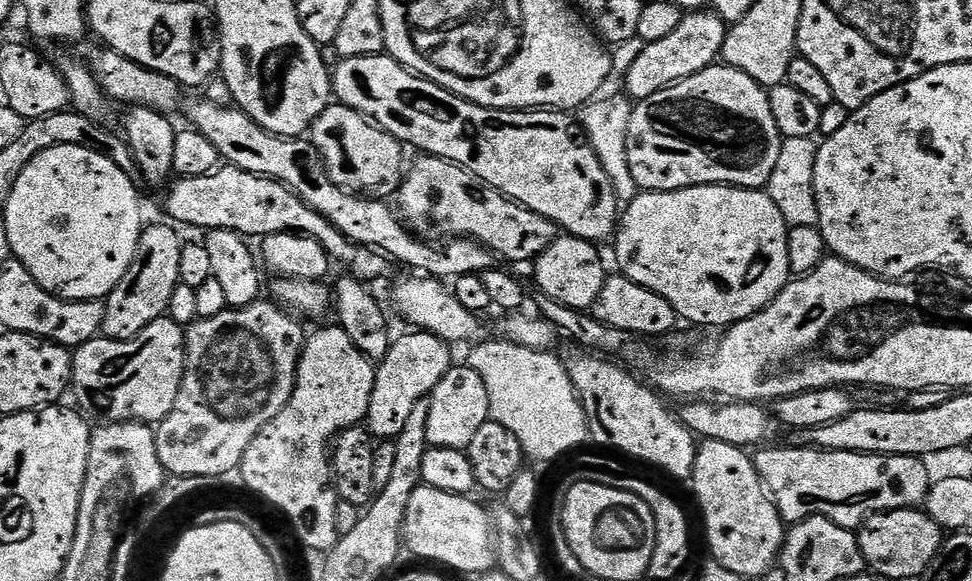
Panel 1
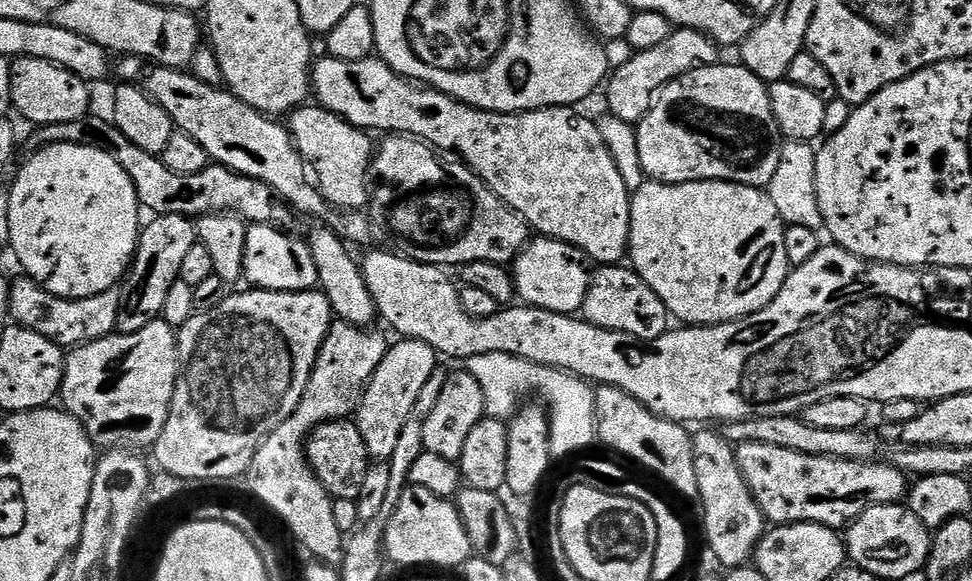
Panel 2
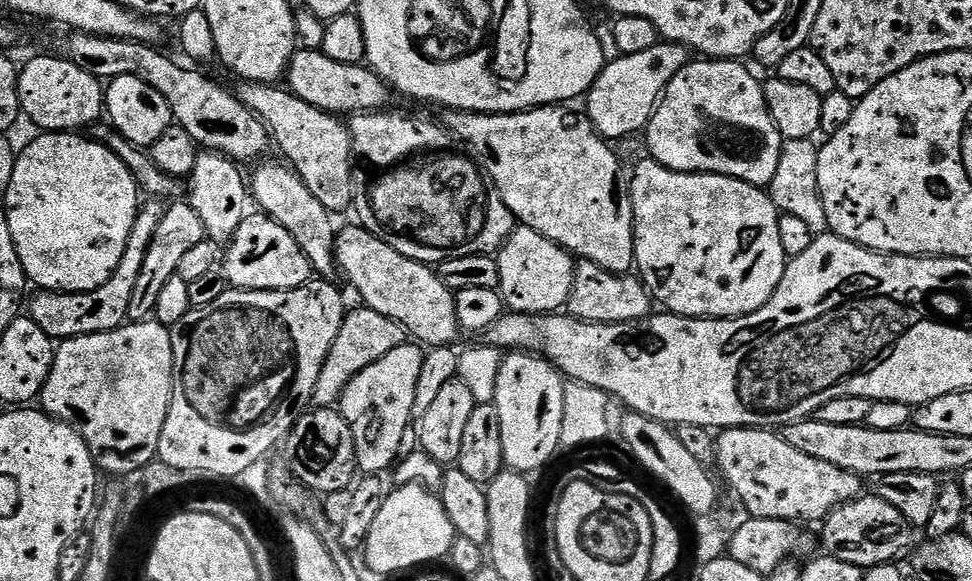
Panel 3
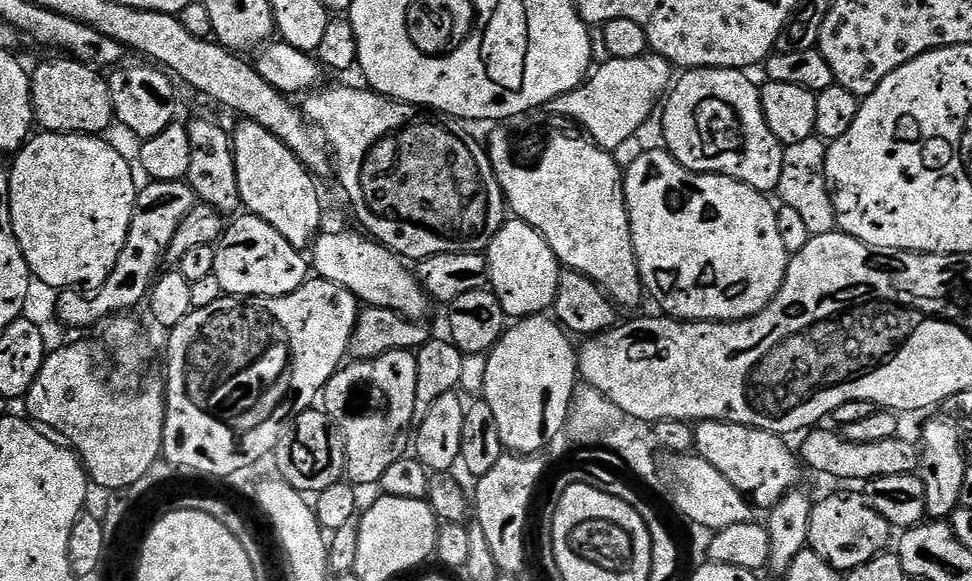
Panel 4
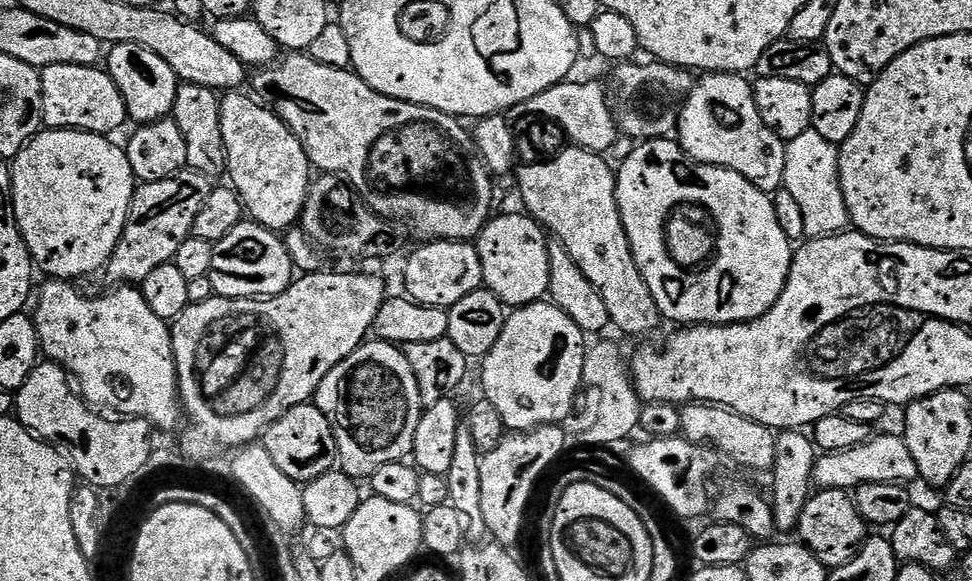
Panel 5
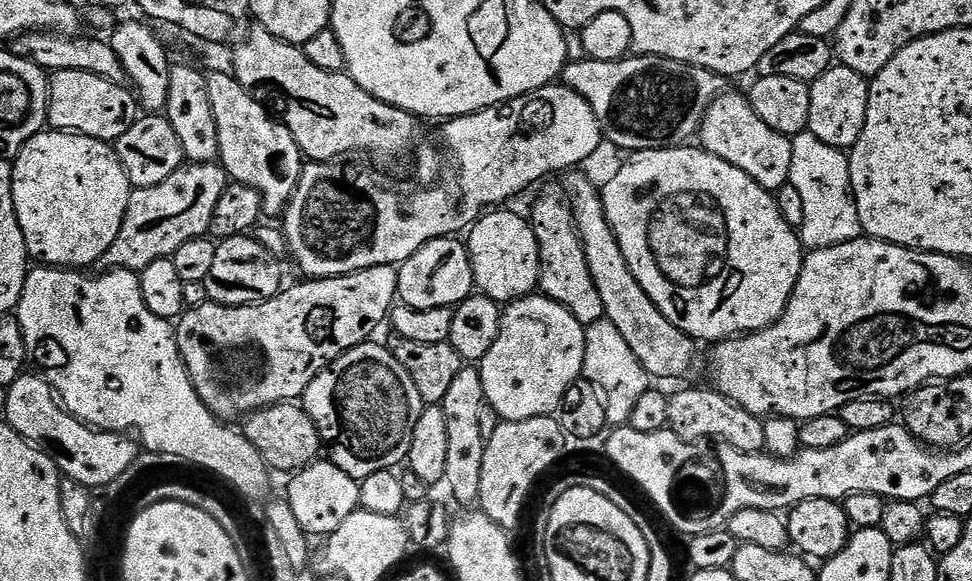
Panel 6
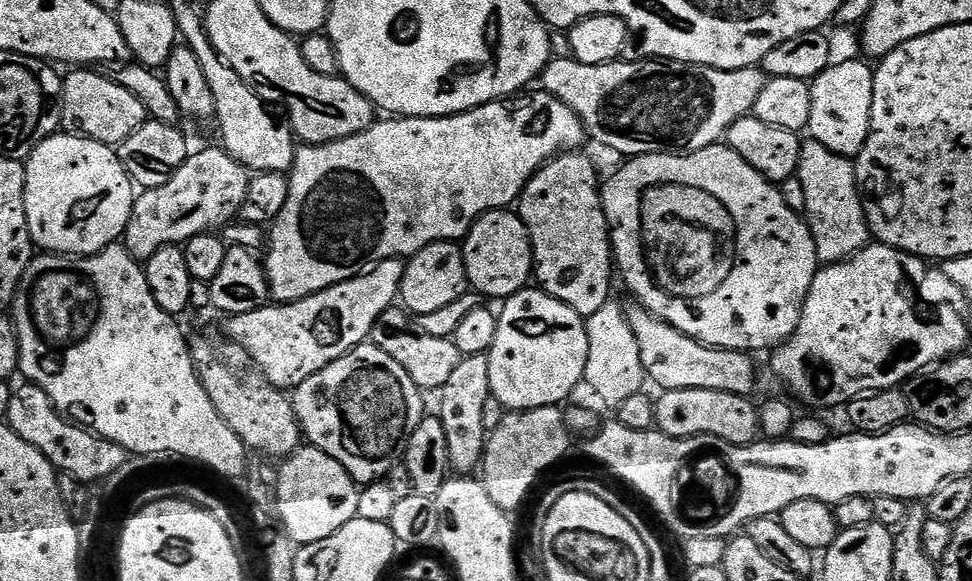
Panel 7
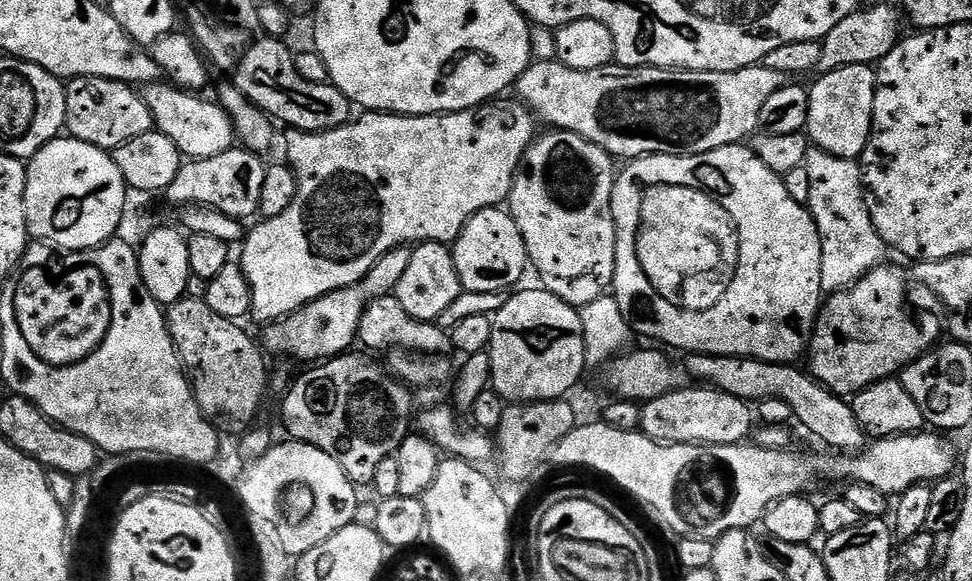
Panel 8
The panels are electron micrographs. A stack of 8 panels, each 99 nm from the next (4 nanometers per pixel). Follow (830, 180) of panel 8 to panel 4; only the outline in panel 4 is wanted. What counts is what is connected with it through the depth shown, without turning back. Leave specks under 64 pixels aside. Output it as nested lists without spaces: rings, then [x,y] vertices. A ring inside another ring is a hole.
[[[816,136],[806,138],[806,142],[787,145],[782,158],[782,178],[776,187],[781,200],[779,203],[799,214],[805,222],[806,230],[810,230],[813,237],[837,231],[832,193],[824,173],[824,159],[827,153],[825,141]]]

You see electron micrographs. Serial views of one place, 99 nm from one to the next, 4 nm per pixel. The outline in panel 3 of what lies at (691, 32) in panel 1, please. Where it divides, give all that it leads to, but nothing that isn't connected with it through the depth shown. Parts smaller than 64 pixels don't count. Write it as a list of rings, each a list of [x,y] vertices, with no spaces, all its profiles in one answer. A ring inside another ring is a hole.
[[[667,42],[658,43],[642,54],[620,55],[616,61],[605,63],[604,69],[586,93],[588,119],[609,142],[624,140],[635,132],[643,133],[652,121],[656,106],[674,74],[678,74],[678,70],[682,70],[689,63],[689,49]]]

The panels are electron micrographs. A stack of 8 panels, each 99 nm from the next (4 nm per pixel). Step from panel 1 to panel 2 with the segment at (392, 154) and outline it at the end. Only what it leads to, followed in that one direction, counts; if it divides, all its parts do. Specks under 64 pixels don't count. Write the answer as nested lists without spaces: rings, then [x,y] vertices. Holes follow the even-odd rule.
[[[308,107],[295,109],[287,117],[286,127],[292,133],[292,141],[308,165],[316,187],[333,209],[363,209],[366,204],[368,167],[372,165],[374,155],[374,140],[373,144],[371,140],[373,137],[365,129],[355,128],[353,124],[346,122],[341,116],[335,116],[326,108]]]

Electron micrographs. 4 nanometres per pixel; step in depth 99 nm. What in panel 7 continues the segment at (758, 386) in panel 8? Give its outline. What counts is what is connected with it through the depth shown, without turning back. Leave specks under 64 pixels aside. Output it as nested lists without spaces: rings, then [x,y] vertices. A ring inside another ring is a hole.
[[[639,306],[627,309],[630,330],[638,342],[638,354],[642,354],[644,375],[657,384],[657,389],[670,390],[722,390],[726,394],[751,397],[756,388],[756,364],[746,352],[725,348],[709,348],[679,332],[677,328],[657,319],[651,312]]]

